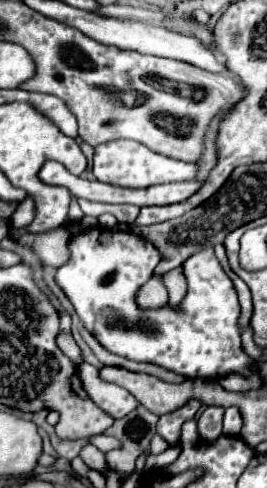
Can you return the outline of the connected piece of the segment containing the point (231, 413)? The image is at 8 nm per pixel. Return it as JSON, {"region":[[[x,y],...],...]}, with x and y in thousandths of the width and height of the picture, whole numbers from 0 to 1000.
{"region":[[[854,834],[839,842],[839,891],[854,895],[891,895],[899,891],[899,875],[906,875],[906,859],[884,834]]]}

